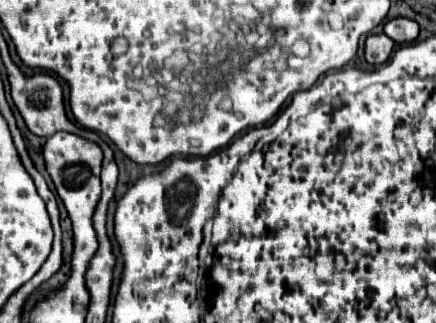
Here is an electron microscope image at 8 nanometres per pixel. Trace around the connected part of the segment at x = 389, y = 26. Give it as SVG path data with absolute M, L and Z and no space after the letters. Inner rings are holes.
M393 18L385 24L385 34L397 44L413 42L419 36L419 24L409 18Z

